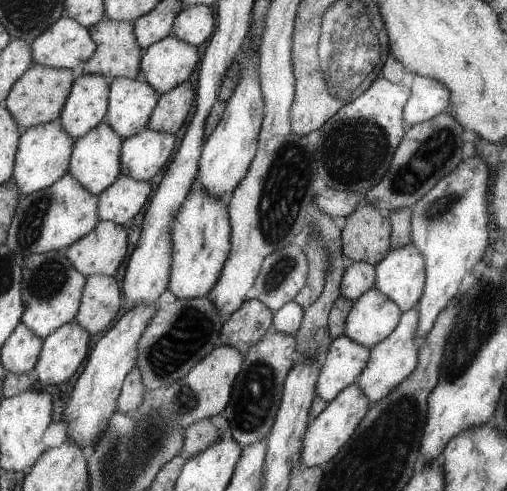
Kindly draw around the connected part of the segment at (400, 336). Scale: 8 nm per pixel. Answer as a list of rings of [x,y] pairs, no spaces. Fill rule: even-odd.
[[[415,307],[404,311],[400,318],[400,325],[383,342],[376,344],[372,349],[372,357],[368,368],[360,374],[358,382],[372,404],[388,397],[402,382],[412,376],[419,366],[420,347],[418,331],[420,330],[420,310]]]

